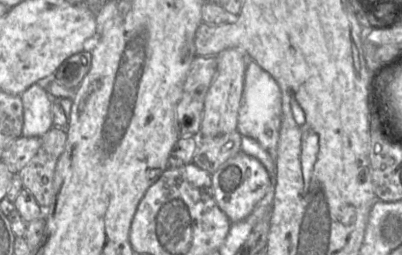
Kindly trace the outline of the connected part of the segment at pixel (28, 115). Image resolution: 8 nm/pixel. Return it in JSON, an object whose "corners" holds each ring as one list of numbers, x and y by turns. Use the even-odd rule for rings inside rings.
{"corners":[[32,84,21,95,23,105,22,136,42,137,52,127,53,98,38,84]]}

